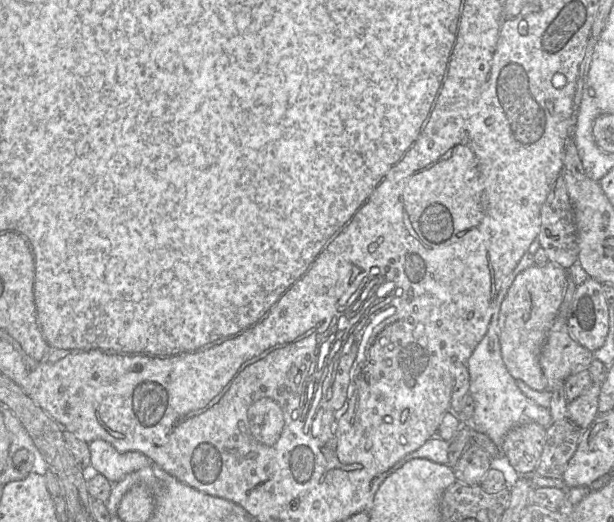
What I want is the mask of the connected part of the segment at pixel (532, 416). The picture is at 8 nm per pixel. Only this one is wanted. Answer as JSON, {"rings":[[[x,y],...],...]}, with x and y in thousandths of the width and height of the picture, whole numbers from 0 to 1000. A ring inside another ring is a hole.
{"rings":[[[863,473],[837,519],[821,534],[808,573],[805,600],[795,632],[761,692],[761,707],[765,720],[764,753],[772,766],[772,793],[767,803],[767,814],[779,828],[795,833],[816,858],[816,864],[824,831],[837,818],[875,810],[893,820],[904,808],[899,805],[893,782],[873,774],[845,745],[842,728],[829,715],[816,678],[814,628],[811,621],[814,586],[839,533],[860,511],[871,508],[868,496],[871,477],[873,473]]]}

